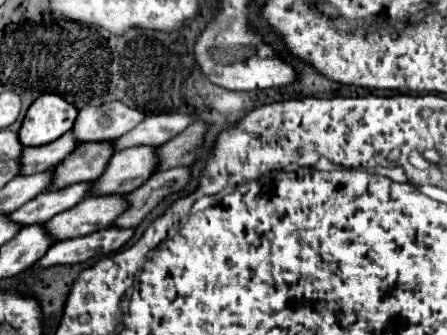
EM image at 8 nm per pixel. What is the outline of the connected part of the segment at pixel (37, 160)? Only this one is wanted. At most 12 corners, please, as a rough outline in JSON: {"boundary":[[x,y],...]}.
{"boundary":[[74,132],[40,148],[24,148],[24,176],[58,166],[78,140]]}

